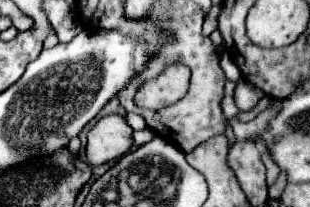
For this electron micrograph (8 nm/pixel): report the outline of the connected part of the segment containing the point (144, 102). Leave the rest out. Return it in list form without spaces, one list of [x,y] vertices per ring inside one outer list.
[[[176,63],[168,67],[158,79],[144,83],[134,97],[134,103],[138,107],[160,111],[180,101],[186,95],[188,85],[190,85],[188,67]]]

